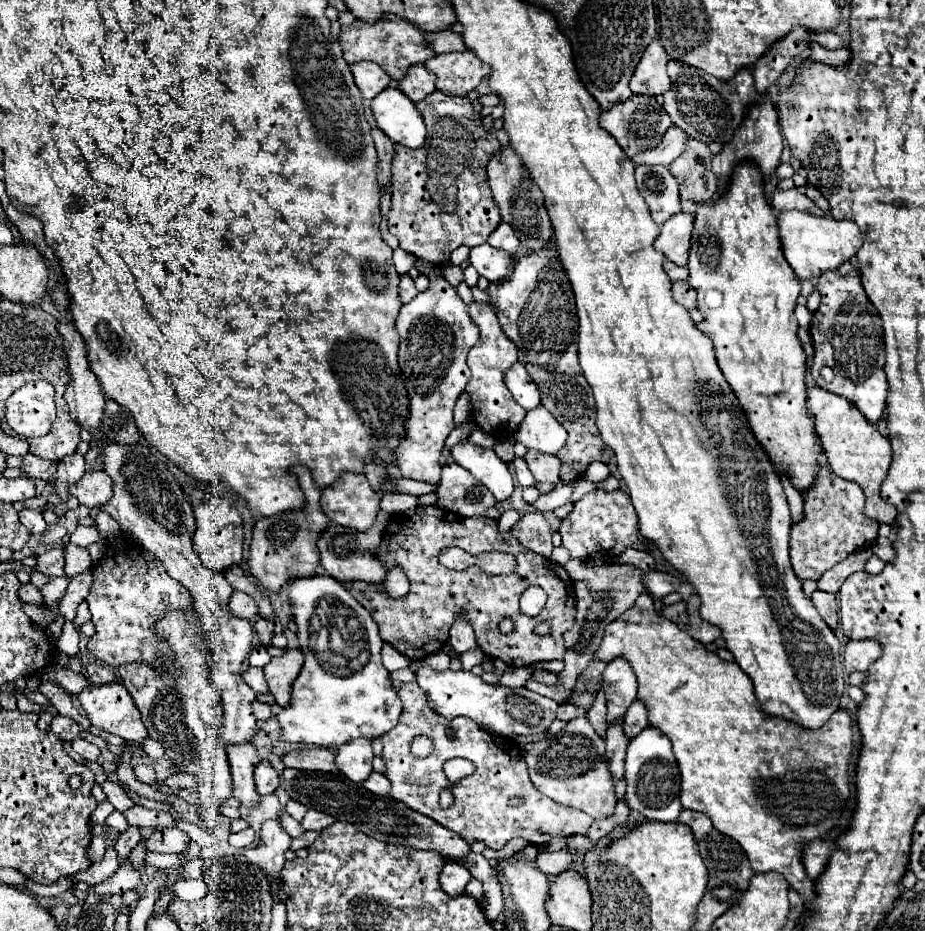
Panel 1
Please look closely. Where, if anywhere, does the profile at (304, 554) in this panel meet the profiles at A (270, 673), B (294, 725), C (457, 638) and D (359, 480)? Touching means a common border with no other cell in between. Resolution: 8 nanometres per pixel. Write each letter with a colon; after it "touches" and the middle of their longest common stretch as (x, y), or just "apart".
A: apart
B: touches (304, 577)
C: apart
D: touches (321, 507)

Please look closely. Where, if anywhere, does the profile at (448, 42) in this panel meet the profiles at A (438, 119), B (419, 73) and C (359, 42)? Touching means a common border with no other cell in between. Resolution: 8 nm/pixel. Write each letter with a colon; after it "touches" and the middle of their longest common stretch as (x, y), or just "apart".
A: apart
B: apart
C: touches (429, 44)

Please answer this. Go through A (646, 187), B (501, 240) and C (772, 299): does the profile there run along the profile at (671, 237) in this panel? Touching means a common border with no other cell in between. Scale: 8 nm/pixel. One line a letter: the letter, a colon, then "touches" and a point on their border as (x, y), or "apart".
A: touches (670, 217)
B: apart
C: touches (690, 240)

